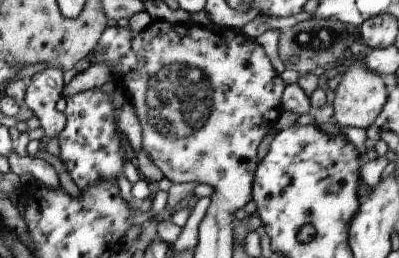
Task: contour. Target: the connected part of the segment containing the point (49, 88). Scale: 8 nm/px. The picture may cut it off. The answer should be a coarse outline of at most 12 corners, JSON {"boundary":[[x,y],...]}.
{"boundary":[[44,68],[29,77],[23,107],[34,112],[47,137],[66,115],[55,109],[62,72]]}

